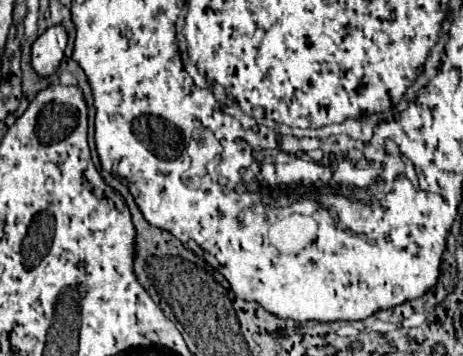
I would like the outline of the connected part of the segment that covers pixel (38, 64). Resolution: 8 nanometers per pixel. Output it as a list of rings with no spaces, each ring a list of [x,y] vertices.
[[[54,25],[50,29],[46,29],[46,33],[42,33],[34,45],[32,45],[32,67],[36,69],[38,75],[48,77],[52,75],[62,57],[64,57],[64,49],[68,43],[68,33],[62,25]]]

